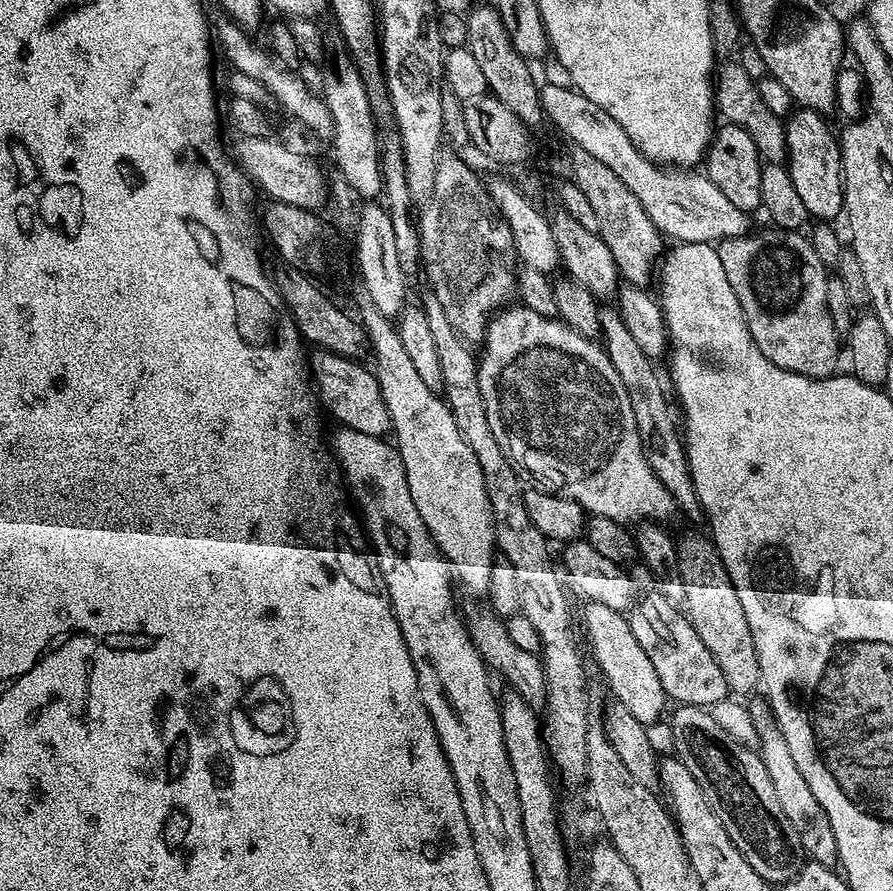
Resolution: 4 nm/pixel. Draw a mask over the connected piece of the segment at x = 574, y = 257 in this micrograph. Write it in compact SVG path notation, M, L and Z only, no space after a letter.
M557 210L549 217L551 233L554 234L558 246L561 265L564 270L577 281L556 280L553 283L553 298L555 298L558 316L571 325L576 332L582 333L588 339L597 339L601 324L599 322L599 301L594 296L608 300L615 297L620 288L620 275L614 262L610 248L601 240L599 233L590 231L568 212Z

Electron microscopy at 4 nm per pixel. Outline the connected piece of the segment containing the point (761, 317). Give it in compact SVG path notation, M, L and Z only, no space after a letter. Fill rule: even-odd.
M768 226L765 232L752 230L747 235L721 240L715 245L718 258L722 258L722 270L726 270L726 278L730 278L730 286L738 298L738 306L742 306L742 314L746 318L746 326L762 354L774 362L782 370L786 370L786 338L794 338L792 354L796 354L798 374L808 376L812 380L825 380L827 376L837 375L836 363L842 360L842 340L835 330L827 308L827 282L829 269L814 254L814 246L807 235L799 231Z

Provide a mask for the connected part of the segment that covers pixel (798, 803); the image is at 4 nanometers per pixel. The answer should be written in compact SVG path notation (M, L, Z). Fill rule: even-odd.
M767 699L751 701L748 704L748 713L753 718L757 730L760 761L766 766L766 774L770 774L770 782L774 782L774 791L782 811L786 813L786 818L790 818L790 826L798 830L800 847L805 853L810 854L815 863L835 865L838 857L834 826L830 826L830 818L826 810L822 810L822 802L814 798L814 790L810 790L806 778L802 778L802 770L798 770L798 762L794 762L794 754L790 754L790 746L786 746L786 738L782 738L782 730L776 725L776 718L768 706Z

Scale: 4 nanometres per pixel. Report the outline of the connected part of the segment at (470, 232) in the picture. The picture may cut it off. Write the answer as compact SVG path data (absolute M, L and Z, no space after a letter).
M445 155L437 166L434 174L434 186L431 194L429 194L424 208L418 212L418 229L420 234L420 261L422 263L423 273L428 274L428 282L432 286L430 288L431 295L438 298L438 302L442 302L442 310L446 310L446 318L450 318L450 326L454 326L454 330L466 342L483 341L484 333L488 331L488 321L492 319L497 310L503 309L509 303L511 296L517 295L517 269L518 257L514 246L514 238L510 234L510 228L497 213L496 206L492 202L492 195L489 194L485 181L479 180L462 161L456 156Z

